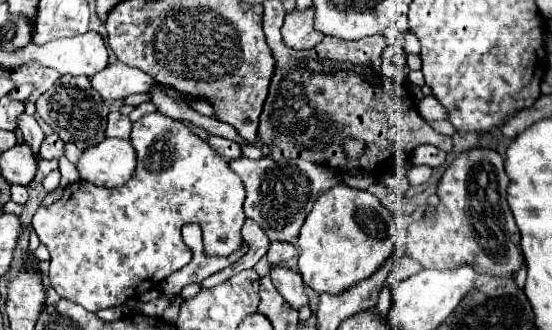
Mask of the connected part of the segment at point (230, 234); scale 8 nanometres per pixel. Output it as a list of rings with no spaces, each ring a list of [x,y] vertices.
[[[155,112],[133,124],[131,144],[137,152],[137,168],[131,182],[123,188],[75,182],[65,188],[61,200],[51,206],[41,206],[33,216],[33,228],[51,254],[51,286],[61,298],[81,304],[89,312],[123,306],[127,300],[139,298],[141,294],[157,288],[169,274],[189,264],[193,252],[181,238],[181,228],[189,222],[201,226],[203,252],[209,256],[229,256],[243,240],[243,182],[205,140],[195,136],[181,122]]]

